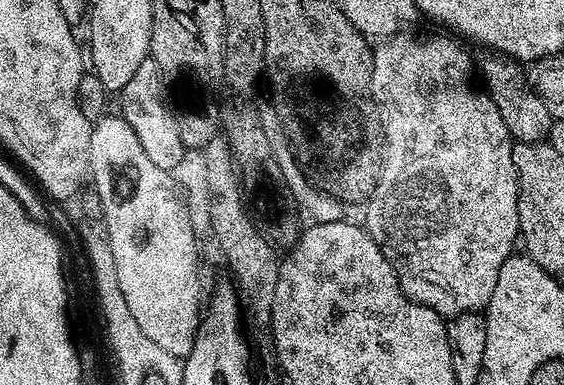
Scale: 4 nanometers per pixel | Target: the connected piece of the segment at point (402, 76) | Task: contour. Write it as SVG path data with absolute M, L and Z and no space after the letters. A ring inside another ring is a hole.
M399 32L392 38L379 41L373 47L372 96L374 103L378 106L378 115L384 128L384 152L382 153L380 180L364 206L366 209L364 225L370 235L378 241L379 246L390 252L395 250L400 257L406 258L407 268L420 281L427 282L430 286L439 286L443 296L455 306L455 311L478 312L490 303L490 297L496 288L496 280L500 276L500 268L504 264L504 260L508 260L510 255L515 253L516 243L520 238L518 232L518 173L516 164L512 164L514 142L496 104L490 99L489 94L480 89L479 83L476 81L476 62L470 59L470 54L461 46L461 44L463 45L461 41L450 38L413 38L410 34Z

